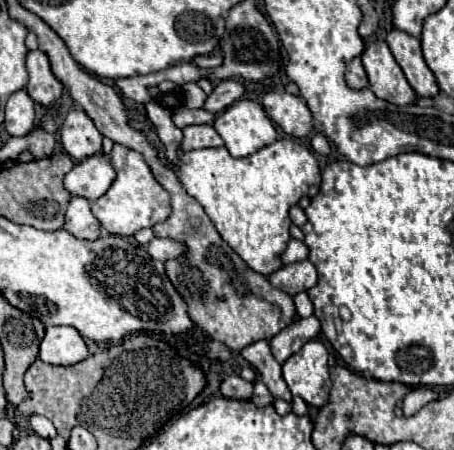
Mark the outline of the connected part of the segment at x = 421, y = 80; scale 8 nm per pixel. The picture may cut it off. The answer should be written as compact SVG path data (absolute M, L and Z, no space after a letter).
M392 29L386 35L386 43L388 43L394 59L402 67L408 83L416 91L416 95L418 97L434 97L438 93L438 83L436 83L434 73L428 69L428 65L422 57L420 39L412 37L406 31Z

